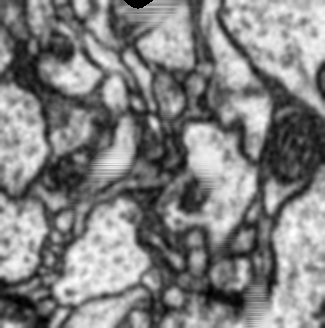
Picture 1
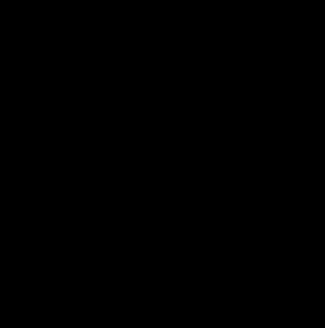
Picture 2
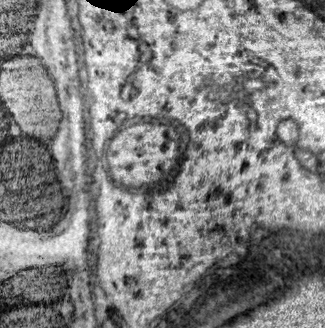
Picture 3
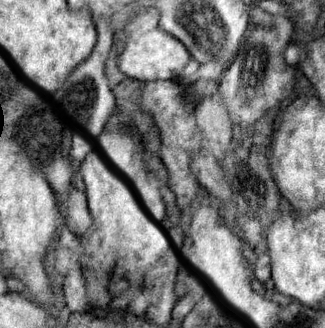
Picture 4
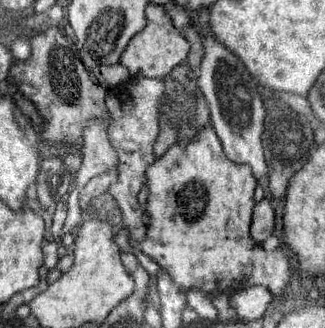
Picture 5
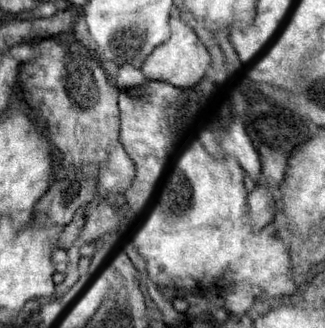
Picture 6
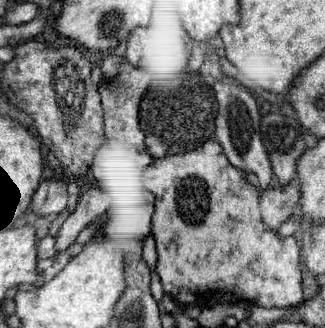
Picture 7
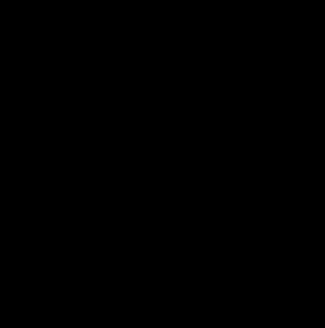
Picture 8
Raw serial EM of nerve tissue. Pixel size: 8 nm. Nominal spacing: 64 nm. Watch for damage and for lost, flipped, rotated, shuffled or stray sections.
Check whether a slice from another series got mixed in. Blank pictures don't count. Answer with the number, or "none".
3

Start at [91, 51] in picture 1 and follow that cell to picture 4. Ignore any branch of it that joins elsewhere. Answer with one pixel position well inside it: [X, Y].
[214, 70]

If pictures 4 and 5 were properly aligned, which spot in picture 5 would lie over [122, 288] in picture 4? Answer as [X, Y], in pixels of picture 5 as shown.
[203, 294]

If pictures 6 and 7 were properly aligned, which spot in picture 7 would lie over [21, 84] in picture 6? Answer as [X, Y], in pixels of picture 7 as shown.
[8, 81]

